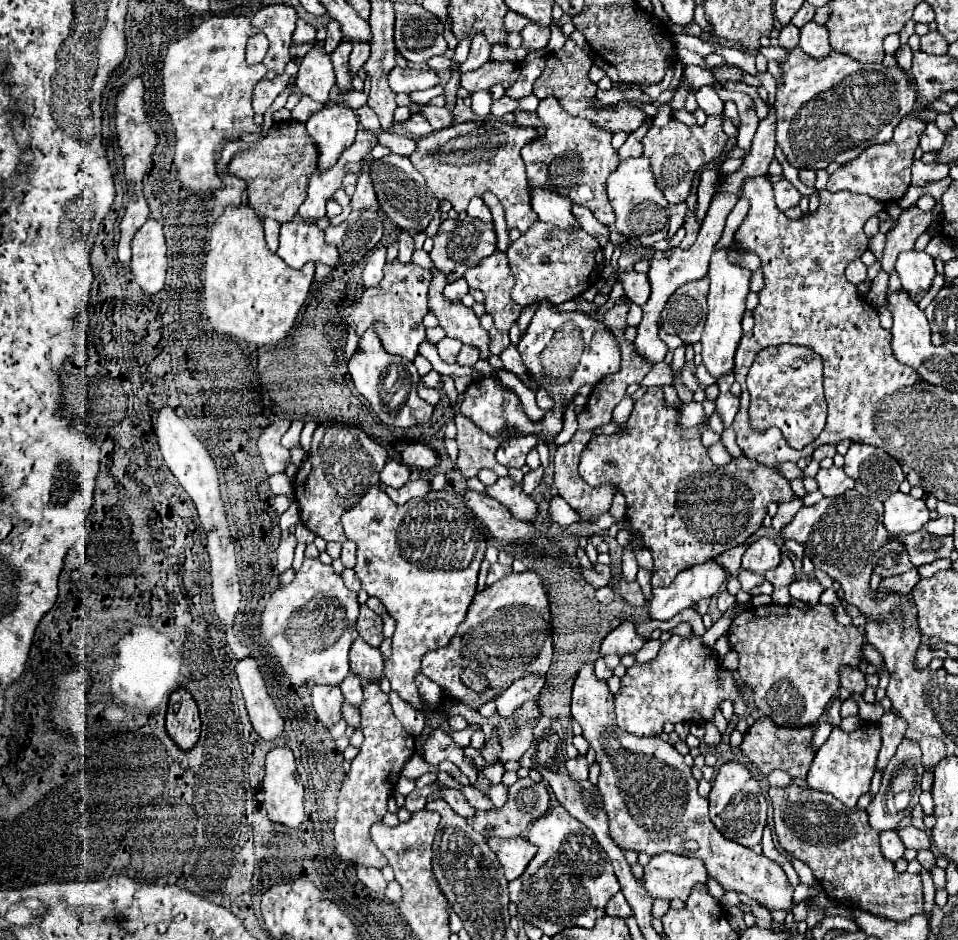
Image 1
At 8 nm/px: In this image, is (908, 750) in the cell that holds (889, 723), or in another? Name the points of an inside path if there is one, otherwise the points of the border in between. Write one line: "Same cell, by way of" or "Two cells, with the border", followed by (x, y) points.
Two cells, with the border (883, 772), (892, 756), (896, 753), (900, 742), (905, 737)

